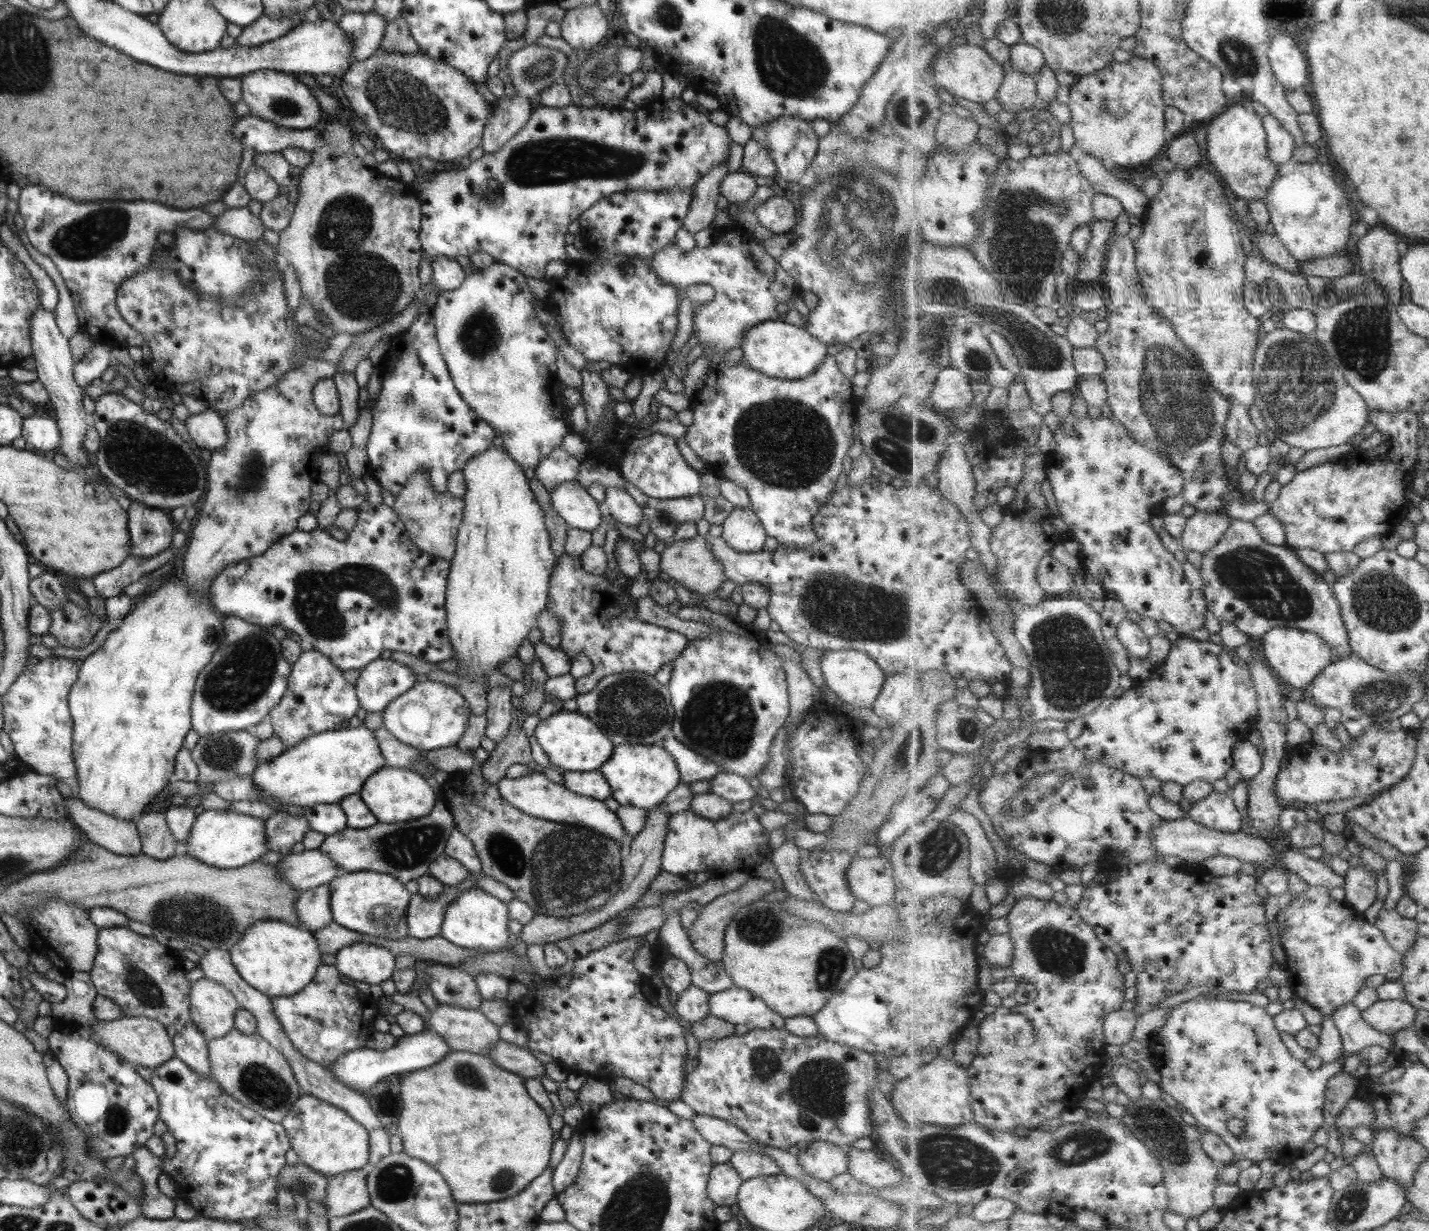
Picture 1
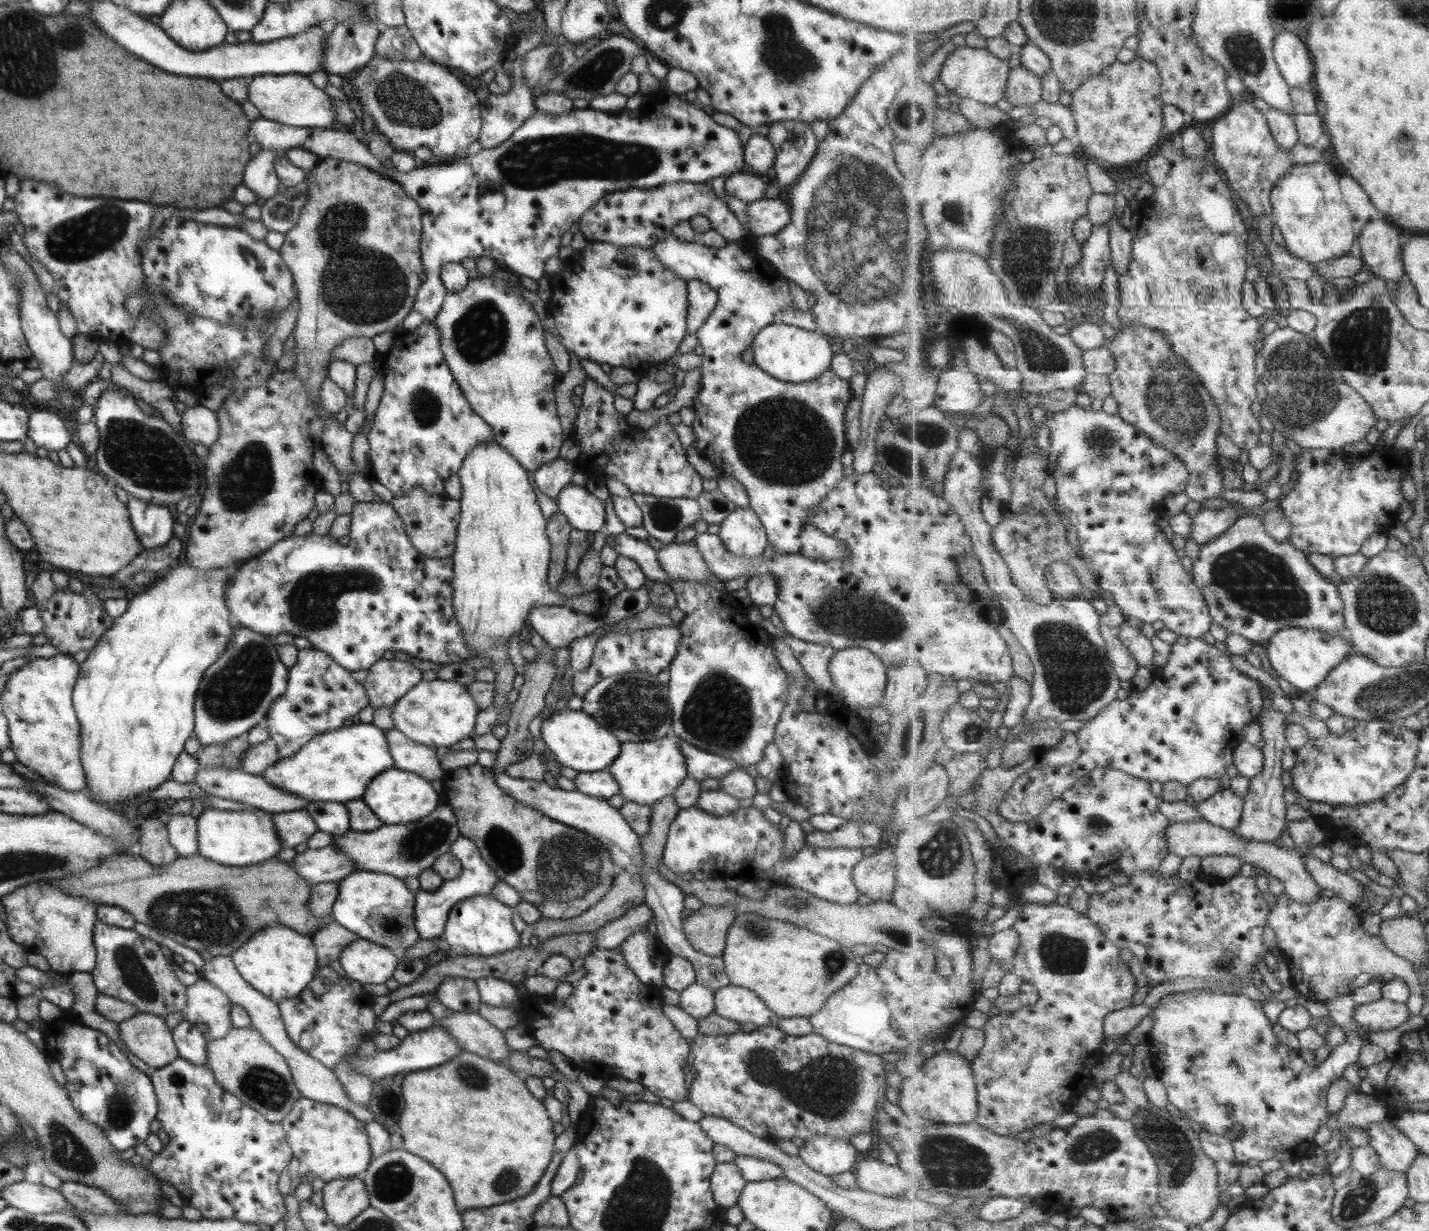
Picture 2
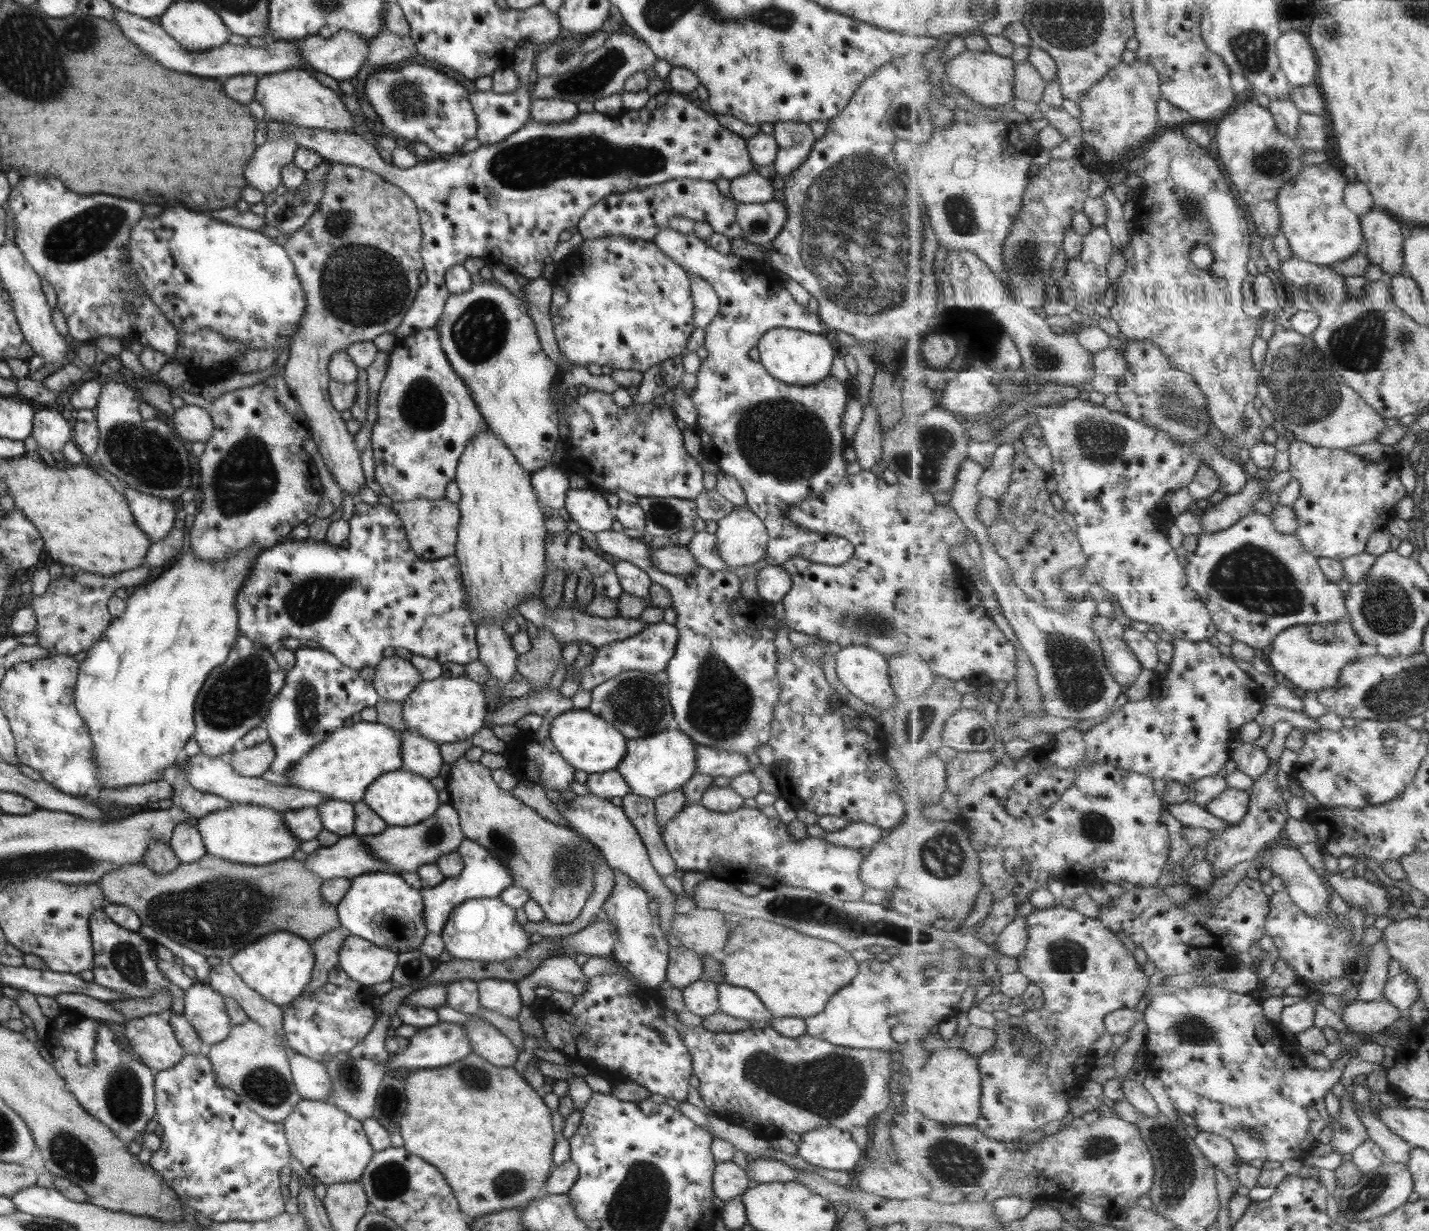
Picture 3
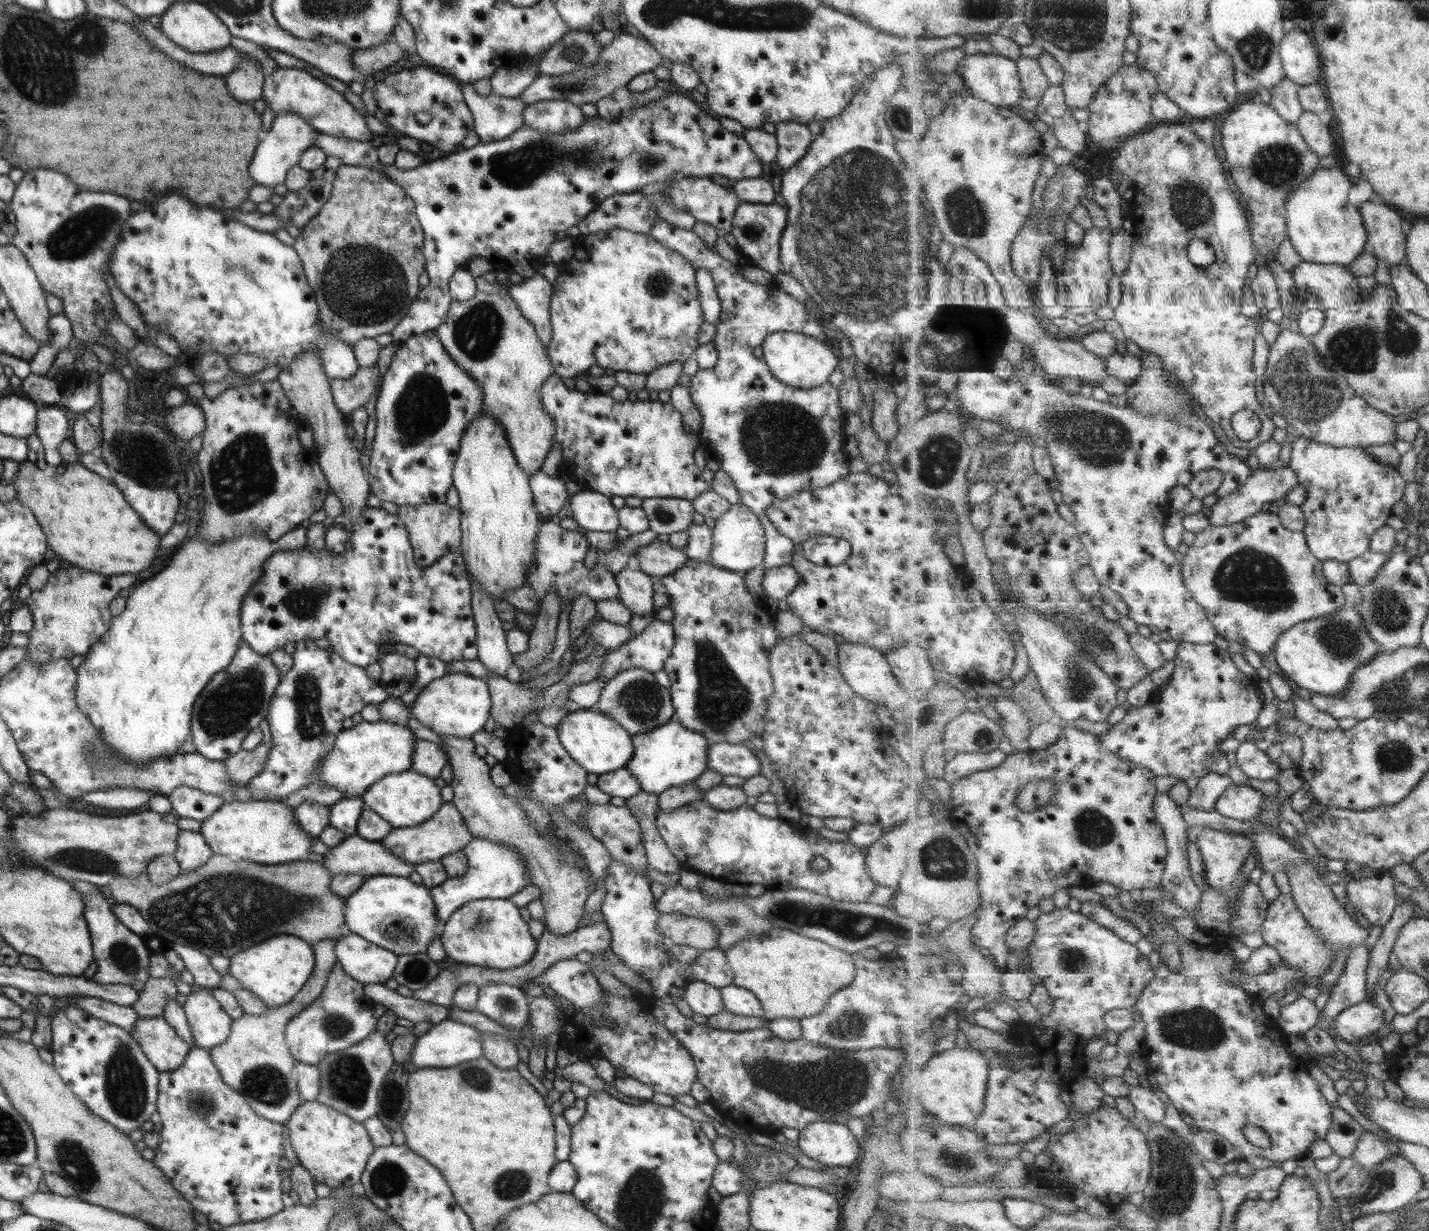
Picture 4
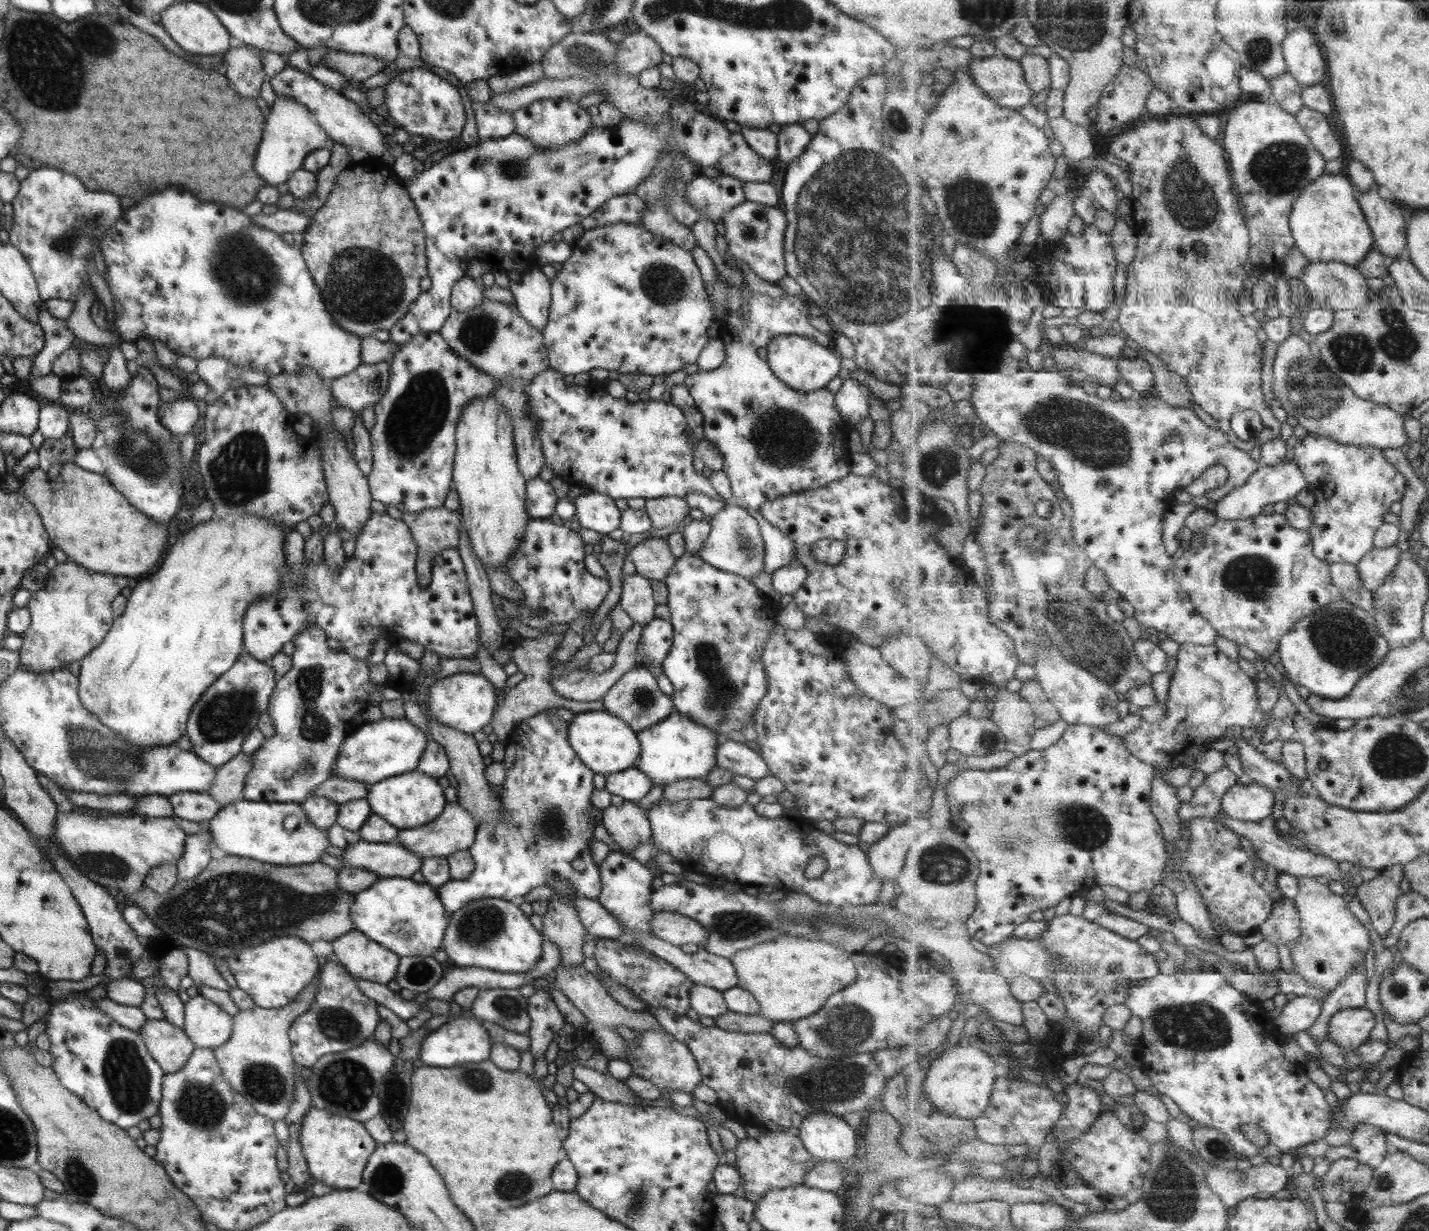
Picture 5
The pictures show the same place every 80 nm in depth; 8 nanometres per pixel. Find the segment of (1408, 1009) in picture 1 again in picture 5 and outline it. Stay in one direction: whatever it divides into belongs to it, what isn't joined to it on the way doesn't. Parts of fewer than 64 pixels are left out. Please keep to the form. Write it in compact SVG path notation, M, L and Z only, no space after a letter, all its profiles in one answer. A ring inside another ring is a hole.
M1367 1008L1344 1009L1331 1019L1328 1037L1343 1050L1358 1050L1370 1040L1375 1022L1375 1014Z

